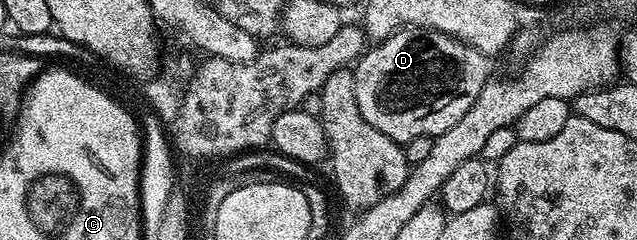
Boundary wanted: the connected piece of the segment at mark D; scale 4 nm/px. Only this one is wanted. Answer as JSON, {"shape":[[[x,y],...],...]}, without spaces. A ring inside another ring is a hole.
{"shape":[[[401,28],[390,38],[369,47],[356,60],[354,75],[358,110],[362,110],[362,118],[366,118],[374,130],[386,134],[401,146],[419,136],[438,137],[450,130],[470,106],[474,106],[478,94],[482,94],[482,86],[486,86],[490,79],[488,64],[489,57],[450,34],[435,32],[432,28]]]}

